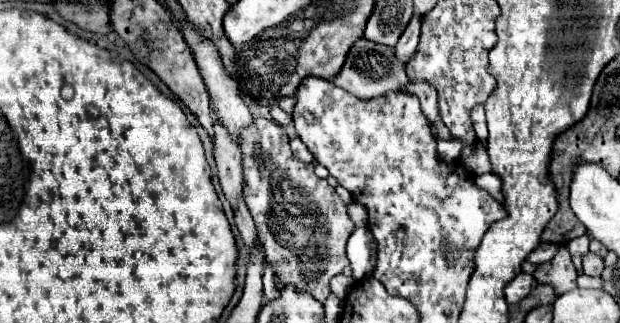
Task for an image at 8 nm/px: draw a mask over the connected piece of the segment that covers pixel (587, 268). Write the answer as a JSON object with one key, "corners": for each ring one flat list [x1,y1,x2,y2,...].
{"corners":[[588,251,588,253,582,257,582,267,584,267,584,275,600,277,600,273,602,273,602,269,604,269,604,259]]}

